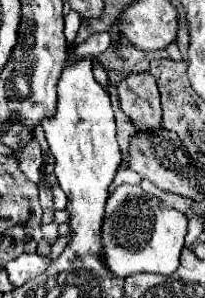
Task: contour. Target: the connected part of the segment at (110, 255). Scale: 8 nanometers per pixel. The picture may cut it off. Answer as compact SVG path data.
M121 184L109 196L101 226L103 262L107 270L119 278L129 278L141 272L173 274L179 266L179 256L187 234L187 216L165 206L157 196L145 194L139 184Z

